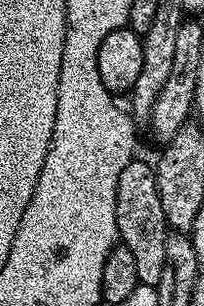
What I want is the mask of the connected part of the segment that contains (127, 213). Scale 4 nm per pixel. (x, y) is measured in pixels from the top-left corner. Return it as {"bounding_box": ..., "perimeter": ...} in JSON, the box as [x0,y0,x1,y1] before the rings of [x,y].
{"bounding_box":[116,157,168,287],"perimeter":[[[141,157],[131,159],[128,165],[124,165],[124,173],[120,173],[116,187],[116,225],[120,243],[133,254],[141,286],[157,287],[166,264],[168,226],[160,201],[160,189],[157,188],[155,168],[150,163],[146,164]]]}

